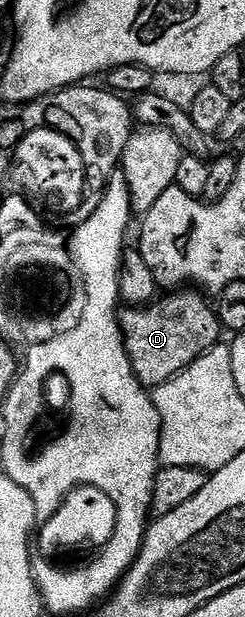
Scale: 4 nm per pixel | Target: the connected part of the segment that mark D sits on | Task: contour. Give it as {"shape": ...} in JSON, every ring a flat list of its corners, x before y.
{"shape":[[181,288,176,292,169,292,169,294,164,298,164,296,158,297,156,301,148,306,143,306,140,308,125,308,120,311,119,321,121,324,121,335,125,337,125,350,129,353,129,359,131,360,131,364,133,365,133,371,135,372,138,380,140,380,141,385,146,388,156,388,158,386,162,386,164,382,170,382,172,378,175,377,179,372,183,372,187,367,192,364,195,360,199,360,199,356,203,356,207,351,213,349,214,346,218,345,222,341,221,334,223,335,223,327,221,325,221,319,217,316,217,311,211,305,209,306,209,302,204,293,198,292,193,288]]}

